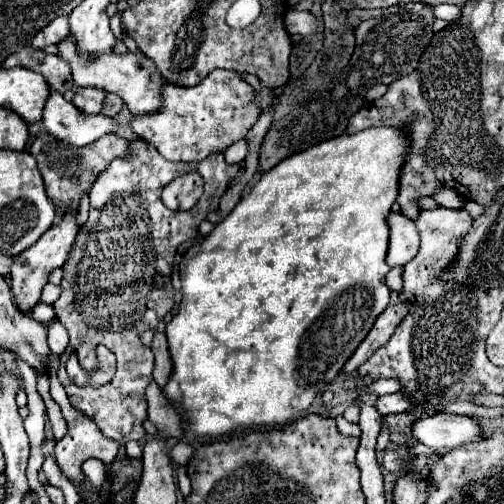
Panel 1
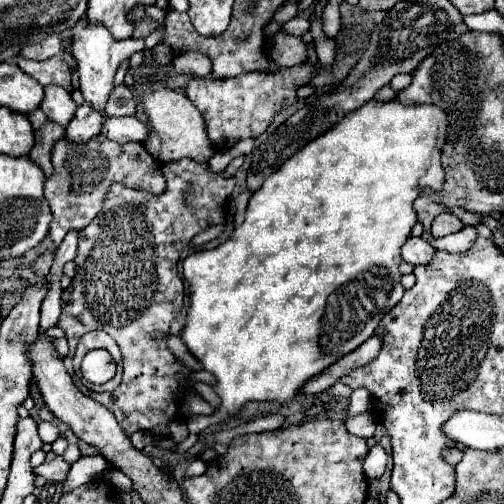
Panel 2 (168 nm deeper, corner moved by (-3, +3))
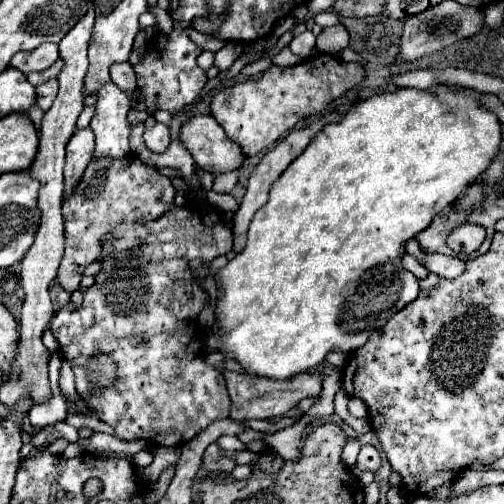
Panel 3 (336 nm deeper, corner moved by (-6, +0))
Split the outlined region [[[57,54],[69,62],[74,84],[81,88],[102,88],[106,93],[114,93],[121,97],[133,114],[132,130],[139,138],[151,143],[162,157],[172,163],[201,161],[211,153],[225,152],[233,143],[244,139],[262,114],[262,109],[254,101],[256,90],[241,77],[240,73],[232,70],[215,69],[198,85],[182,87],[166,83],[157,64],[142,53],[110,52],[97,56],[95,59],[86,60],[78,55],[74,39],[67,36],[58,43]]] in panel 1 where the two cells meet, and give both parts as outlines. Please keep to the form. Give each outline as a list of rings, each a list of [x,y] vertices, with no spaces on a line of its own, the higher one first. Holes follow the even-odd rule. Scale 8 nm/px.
[[[67,36],[58,43],[57,54],[69,62],[74,84],[81,88],[102,88],[106,93],[118,95],[129,107],[133,116],[156,113],[162,109],[162,87],[166,85],[166,80],[162,78],[157,64],[145,54],[110,52],[95,59],[86,60],[78,55],[75,41],[71,36]]]
[[[215,69],[206,75],[201,83],[191,87],[166,83],[162,87],[162,109],[156,113],[133,116],[132,130],[139,138],[151,143],[162,157],[172,163],[201,161],[211,153],[225,152],[233,143],[244,139],[262,114],[262,109],[256,104],[255,99],[256,90],[241,77],[240,73]]]

